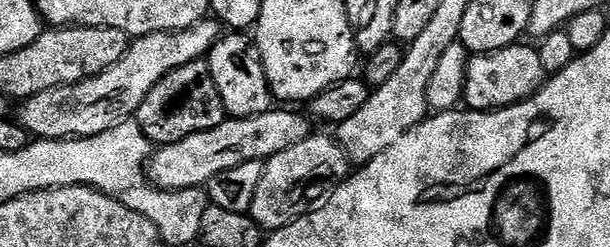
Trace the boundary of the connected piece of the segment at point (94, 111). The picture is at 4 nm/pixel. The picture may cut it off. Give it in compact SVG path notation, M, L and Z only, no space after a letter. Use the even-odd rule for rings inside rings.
M215 18L199 20L181 32L163 32L135 37L129 43L126 54L114 66L102 70L102 74L86 78L77 84L63 84L54 90L42 90L19 105L18 123L37 140L70 140L73 136L93 136L118 126L136 115L138 106L178 66L207 57L222 35L222 25Z

